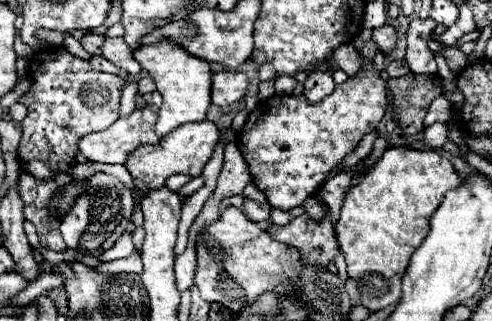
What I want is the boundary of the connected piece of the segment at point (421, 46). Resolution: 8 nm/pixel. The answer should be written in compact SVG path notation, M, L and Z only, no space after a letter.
M430 17L412 19L408 27L408 47L404 57L412 73L436 73L434 53L428 49L428 41L434 29L436 29L436 21Z

